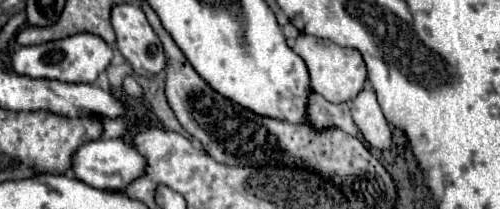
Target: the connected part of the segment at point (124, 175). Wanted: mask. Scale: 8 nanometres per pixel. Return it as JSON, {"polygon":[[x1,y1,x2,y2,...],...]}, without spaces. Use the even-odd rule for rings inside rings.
{"polygon":[[99,138,99,140,85,142,83,146,79,146,79,150,71,158,71,166,73,166,71,170,75,172,75,176,89,186,95,186,101,190,123,190,131,180,141,176,145,168,145,160,135,148,125,144,121,138,115,138,115,140]]}

